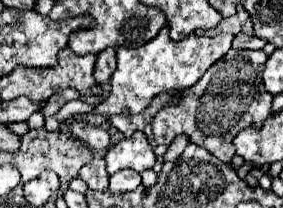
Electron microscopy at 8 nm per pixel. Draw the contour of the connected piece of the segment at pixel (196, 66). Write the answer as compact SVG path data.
M168 26L160 30L160 34L140 46L140 48L118 48L118 66L112 74L112 90L110 96L104 98L102 104L96 106L96 114L102 116L114 116L114 114L140 114L146 110L146 106L152 102L154 96L170 90L186 90L198 82L198 78L216 62L220 60L234 40L232 34L218 34L214 38L208 36L196 36L190 34L180 42L170 40Z

